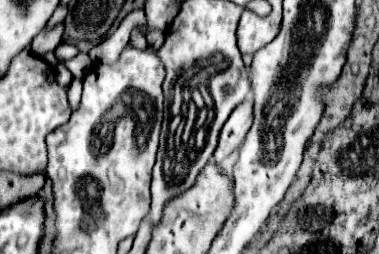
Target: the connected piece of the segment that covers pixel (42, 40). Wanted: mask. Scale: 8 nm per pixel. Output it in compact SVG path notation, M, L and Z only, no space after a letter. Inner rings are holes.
M64 22L56 24L54 28L46 28L34 38L30 50L38 56L44 56L46 52L54 52L56 46L62 42L62 34L64 34Z

